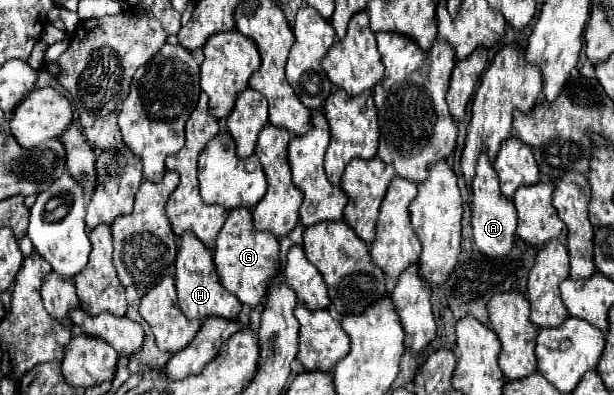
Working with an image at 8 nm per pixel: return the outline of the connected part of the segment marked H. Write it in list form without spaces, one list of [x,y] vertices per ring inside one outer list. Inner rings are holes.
[[[185,230],[179,236],[179,250],[175,258],[175,286],[179,308],[187,318],[205,320],[209,316],[221,316],[227,320],[235,320],[241,312],[241,302],[225,288],[221,288],[219,276],[213,266],[213,252],[207,246],[203,246],[203,242],[191,230]]]

